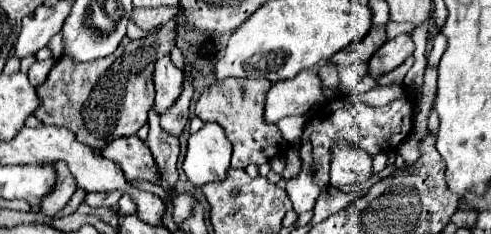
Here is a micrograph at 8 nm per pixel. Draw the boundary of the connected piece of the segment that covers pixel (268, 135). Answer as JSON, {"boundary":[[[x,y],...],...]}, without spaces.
{"boundary":[[[223,79],[219,83],[209,85],[195,107],[195,113],[203,119],[203,121],[213,121],[219,123],[225,133],[227,139],[233,145],[233,159],[231,165],[245,169],[249,163],[261,165],[261,163],[269,163],[271,157],[279,155],[279,151],[287,149],[287,141],[283,139],[281,131],[275,125],[265,123],[263,119],[263,103],[265,103],[265,95],[271,87],[271,81],[267,79]]]}

